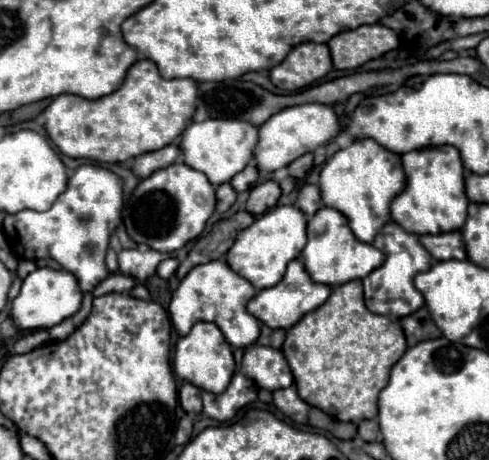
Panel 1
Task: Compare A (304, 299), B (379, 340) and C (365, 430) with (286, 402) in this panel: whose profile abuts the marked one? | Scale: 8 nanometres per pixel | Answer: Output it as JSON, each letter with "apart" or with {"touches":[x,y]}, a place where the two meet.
{"A":"apart","B":{"touches":[300,396]},"C":"apart"}

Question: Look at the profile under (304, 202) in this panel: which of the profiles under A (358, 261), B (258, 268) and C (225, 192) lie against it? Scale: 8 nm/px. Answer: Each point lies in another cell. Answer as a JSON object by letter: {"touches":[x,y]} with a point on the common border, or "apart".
{"A":{"touches":[316,212]},"B":{"touches":[301,211]},"C":"apart"}

